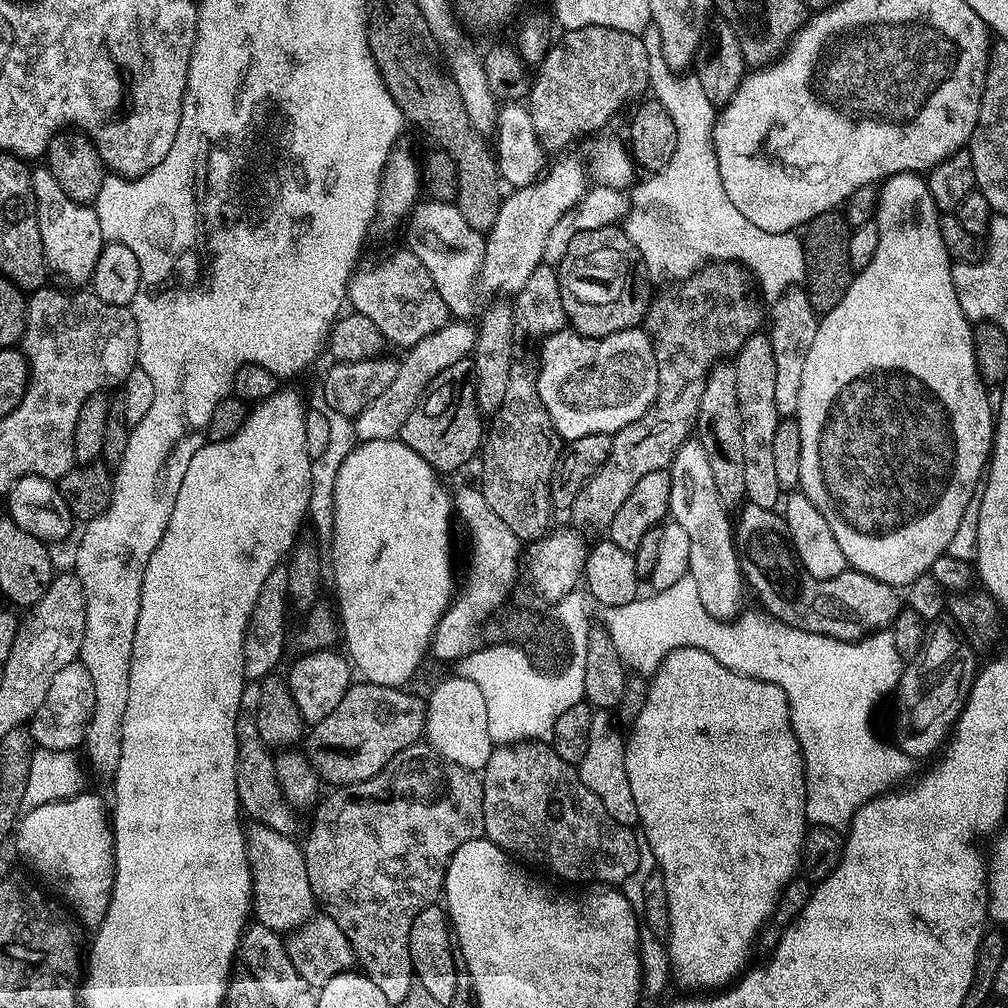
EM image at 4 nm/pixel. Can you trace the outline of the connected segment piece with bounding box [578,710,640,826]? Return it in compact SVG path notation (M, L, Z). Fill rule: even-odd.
M608 710L593 711L592 721L590 722L590 738L586 746L586 754L578 766L580 780L606 806L610 818L614 818L619 824L636 826L640 823L638 806L634 802L634 794L630 791L630 778L626 774L626 736L618 723L617 717Z

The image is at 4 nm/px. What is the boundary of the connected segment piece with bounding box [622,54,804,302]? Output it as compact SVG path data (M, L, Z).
M659 54L653 55L651 62L652 77L648 87L651 95L666 106L670 118L674 118L678 146L674 146L674 154L662 171L644 178L648 180L641 179L640 189L638 184L631 193L630 204L636 209L633 212L631 209L623 217L624 233L630 242L634 242L645 269L653 277L683 278L697 271L705 262L735 262L748 269L765 301L775 300L785 289L804 280L801 237L795 231L762 230L754 226L750 218L744 217L734 202L730 202L722 186L722 174L718 170L712 141L718 109L705 97L695 74L686 74L688 76L681 79L678 77L681 75Z

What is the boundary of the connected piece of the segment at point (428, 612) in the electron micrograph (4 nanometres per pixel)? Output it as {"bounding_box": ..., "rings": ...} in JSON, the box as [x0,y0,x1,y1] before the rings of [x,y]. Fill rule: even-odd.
{"bounding_box":[332,438,454,688],"rings":[[[399,438],[366,440],[355,446],[357,448],[341,462],[340,469],[336,472],[336,481],[332,484],[332,580],[336,583],[336,600],[340,603],[338,623],[342,629],[343,643],[348,643],[349,653],[347,652],[347,655],[350,657],[355,671],[359,675],[361,672],[364,675],[361,677],[369,684],[399,688],[407,685],[406,682],[415,674],[416,667],[423,662],[424,652],[426,656],[438,622],[454,599],[454,591],[452,592],[452,524],[448,521],[451,516],[454,516],[454,500],[450,492],[440,485],[441,477],[436,469],[431,468],[417,452],[410,450],[410,446],[406,446]]]}

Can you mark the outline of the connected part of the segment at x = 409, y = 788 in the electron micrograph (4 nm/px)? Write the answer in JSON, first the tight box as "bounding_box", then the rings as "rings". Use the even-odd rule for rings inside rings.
{"bounding_box":[302,742,484,1006],"rings":[[[417,742],[411,744],[406,750],[402,750],[387,764],[382,771],[374,774],[374,778],[363,780],[357,784],[346,784],[321,799],[315,809],[316,817],[312,820],[312,829],[308,832],[308,841],[303,841],[302,851],[306,862],[306,874],[310,878],[310,890],[312,899],[322,907],[323,915],[329,916],[334,922],[338,922],[338,930],[346,934],[346,938],[352,947],[352,955],[355,963],[362,969],[364,975],[386,994],[386,1002],[398,1006],[406,994],[410,994],[414,983],[412,970],[412,955],[410,954],[410,926],[414,926],[414,918],[422,910],[426,910],[431,904],[441,899],[444,891],[444,876],[448,872],[448,864],[454,858],[458,846],[466,846],[466,842],[479,840],[484,836],[484,785],[481,777],[471,768],[463,768],[454,762],[443,759],[433,754],[431,744]]]}

